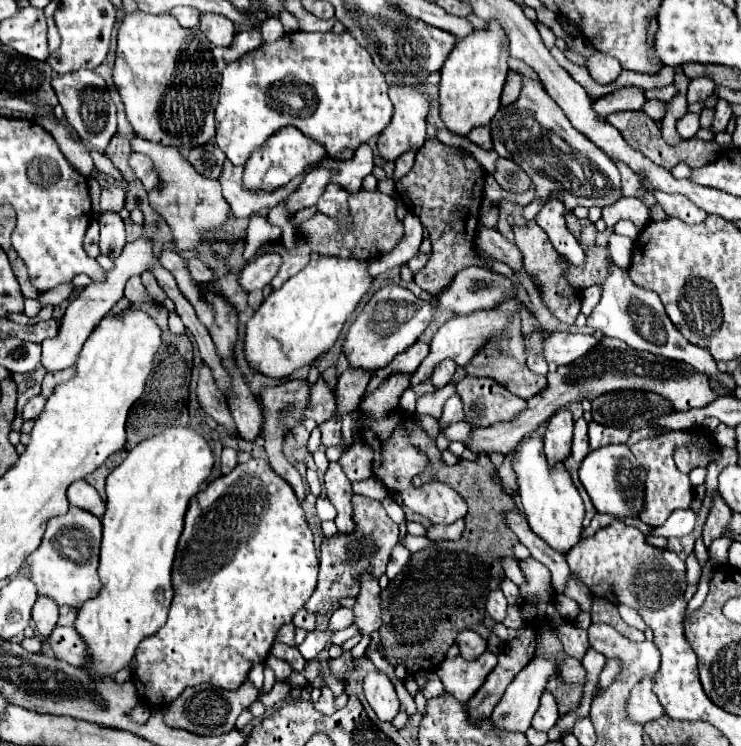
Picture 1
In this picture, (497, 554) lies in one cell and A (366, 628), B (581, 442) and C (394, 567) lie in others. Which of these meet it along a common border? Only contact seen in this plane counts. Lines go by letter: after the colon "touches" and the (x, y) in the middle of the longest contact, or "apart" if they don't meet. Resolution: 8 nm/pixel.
A: touches (382, 611)
B: apart
C: touches (402, 569)

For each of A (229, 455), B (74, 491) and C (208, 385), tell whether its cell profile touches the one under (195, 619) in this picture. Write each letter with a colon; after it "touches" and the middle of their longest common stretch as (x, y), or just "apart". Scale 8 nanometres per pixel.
A: touches (232, 469)
B: apart
C: apart

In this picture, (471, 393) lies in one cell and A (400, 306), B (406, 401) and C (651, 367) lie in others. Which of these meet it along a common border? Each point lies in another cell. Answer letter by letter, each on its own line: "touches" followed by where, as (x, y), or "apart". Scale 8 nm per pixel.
A: apart
B: apart
C: touches (505, 420)

